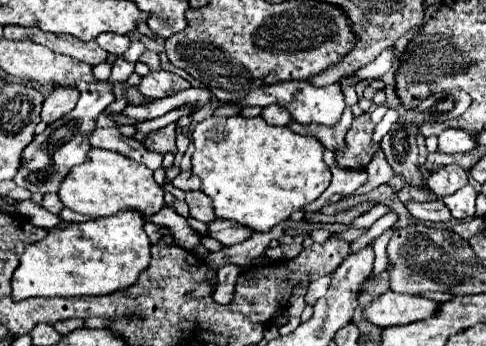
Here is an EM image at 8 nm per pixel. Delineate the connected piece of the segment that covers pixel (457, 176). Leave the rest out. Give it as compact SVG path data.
M448 164L444 168L440 168L438 172L432 172L426 178L426 186L438 196L438 198L446 198L452 192L456 192L460 186L466 186L468 182L468 174L456 166L456 164Z

